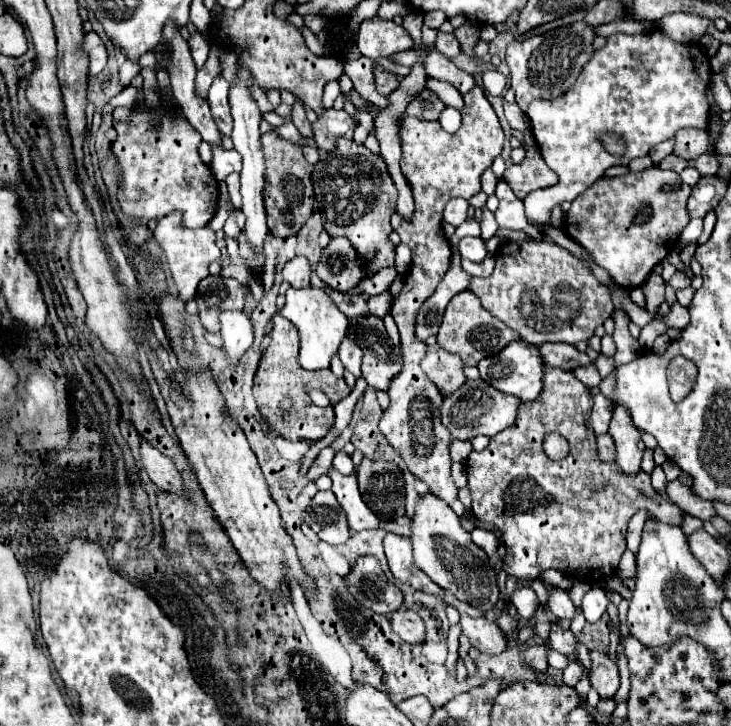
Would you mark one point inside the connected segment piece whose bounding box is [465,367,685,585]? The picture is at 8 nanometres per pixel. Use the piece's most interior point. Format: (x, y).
(572, 515)

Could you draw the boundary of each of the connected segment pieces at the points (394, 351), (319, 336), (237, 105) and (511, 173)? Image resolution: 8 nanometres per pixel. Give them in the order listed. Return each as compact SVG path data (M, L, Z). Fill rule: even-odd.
M367 315L355 321L355 337L359 347L363 349L363 377L371 387L387 393L391 379L401 371L403 353L391 343L381 317Z
M307 287L307 289L289 289L285 293L287 305L279 311L285 319L289 319L301 335L301 351L299 351L299 365L307 371L317 371L325 369L331 363L331 357L337 353L345 329L349 325L349 319L337 309L337 305L331 301L331 297L317 287Z
M237 69L237 83L231 87L229 91L229 103L231 103L231 115L233 115L233 143L235 149L241 153L243 157L243 169L241 169L241 211L247 217L245 223L245 233L247 239L253 247L261 247L265 243L265 235L267 235L267 223L265 223L265 203L263 203L263 187L265 187L265 157L263 157L263 147L261 147L261 131L259 131L259 123L261 123L261 113L257 103L251 99L251 91L247 87L247 79L249 79L249 71L245 69Z
M531 131L523 133L523 149L525 149L523 163L511 165L503 175L503 179L519 199L525 199L527 193L531 193L533 189L551 187L557 183L557 175L547 167L541 153L537 151Z

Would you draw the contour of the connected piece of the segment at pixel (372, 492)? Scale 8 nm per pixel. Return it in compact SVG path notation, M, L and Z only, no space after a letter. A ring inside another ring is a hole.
M365 457L357 467L357 479L365 505L381 521L405 515L405 479L399 465Z

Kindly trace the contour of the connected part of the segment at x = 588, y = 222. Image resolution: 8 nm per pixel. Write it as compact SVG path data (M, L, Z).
M657 167L645 169L641 173L627 173L623 177L603 177L595 185L591 185L585 193L577 197L577 201L571 203L571 209L567 213L567 233L589 253L593 255L595 263L609 271L613 281L621 285L623 289L635 289L639 287L649 273L659 265L667 253L669 247L675 249L675 243L681 235L681 229L689 223L689 211L687 211L687 199L689 199L691 187L685 185L675 171L661 171Z

